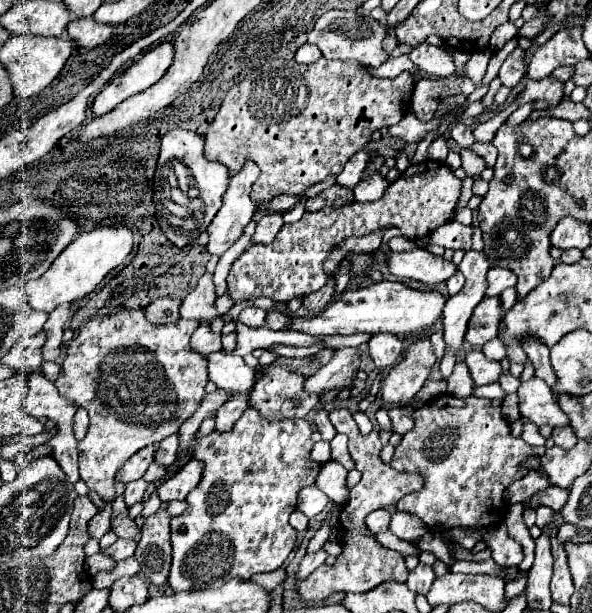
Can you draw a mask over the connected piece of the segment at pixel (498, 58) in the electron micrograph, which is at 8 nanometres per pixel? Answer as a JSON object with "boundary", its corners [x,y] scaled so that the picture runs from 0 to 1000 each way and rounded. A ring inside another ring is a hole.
{"boundary":[[[873,59],[863,64],[846,80],[838,83],[829,93],[819,124],[814,129],[816,137],[826,137],[836,126],[841,124],[843,113],[856,91],[873,77]]]}

